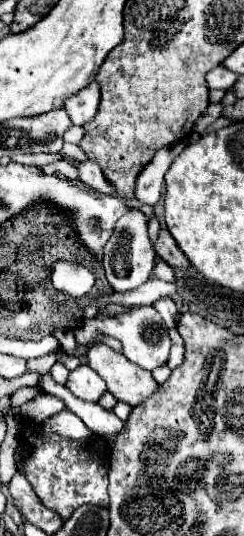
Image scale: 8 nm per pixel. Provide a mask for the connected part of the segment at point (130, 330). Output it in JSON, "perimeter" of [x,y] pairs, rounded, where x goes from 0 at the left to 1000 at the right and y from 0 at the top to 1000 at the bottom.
{"perimeter":[[[537,571],[520,575],[512,582],[496,586],[471,586],[455,593],[389,593],[389,597],[340,597],[324,612],[299,616],[307,619],[307,634],[316,634],[316,649],[307,657],[283,657],[266,649],[234,649],[217,653],[209,660],[193,664],[168,664],[168,668],[143,668],[143,672],[119,672],[111,675],[111,694],[152,694],[152,698],[184,698],[201,694],[201,687],[242,672],[242,664],[291,664],[291,668],[348,668],[348,657],[365,649],[365,642],[381,638],[389,627],[422,623],[422,627],[455,627],[455,631],[480,631],[488,638],[504,638],[504,660],[570,679],[578,687],[594,690],[627,690],[643,683],[668,683],[693,668],[693,649],[701,649],[701,634],[684,627],[684,608],[660,593],[660,586],[627,575],[627,571]]]}

